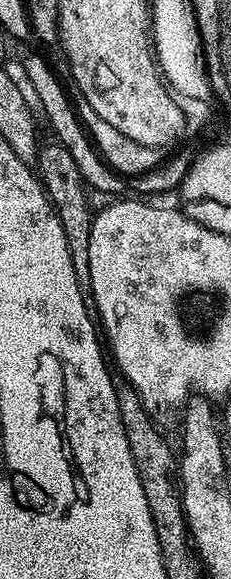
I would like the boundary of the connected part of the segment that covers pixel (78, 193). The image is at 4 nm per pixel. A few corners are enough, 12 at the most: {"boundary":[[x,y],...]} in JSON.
{"boundary":[[39,149],[36,172],[61,220],[84,310],[98,317],[88,247],[92,212],[72,154]]}

